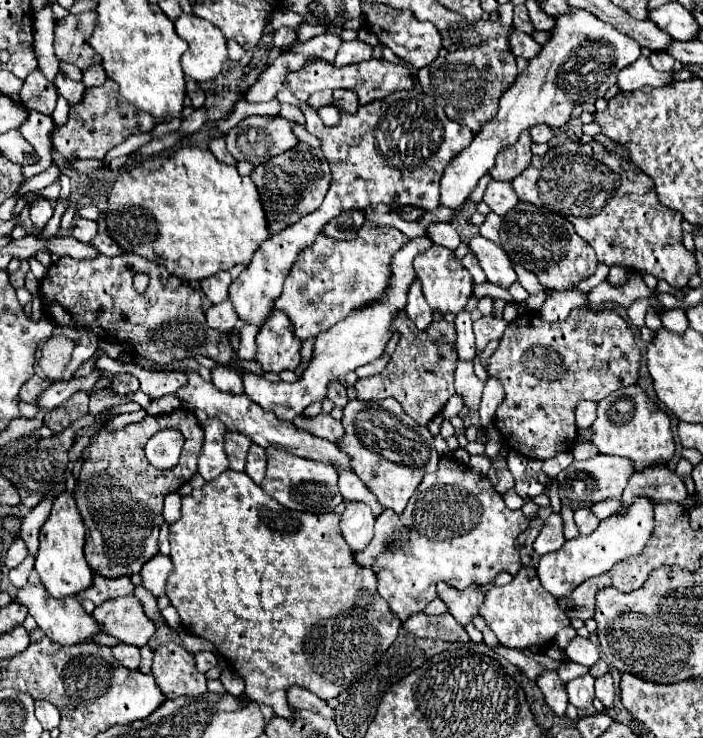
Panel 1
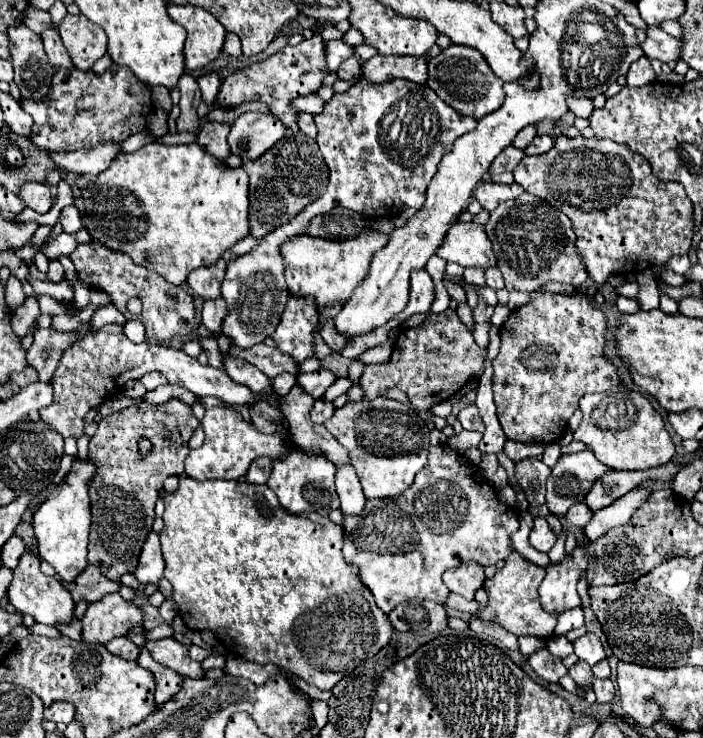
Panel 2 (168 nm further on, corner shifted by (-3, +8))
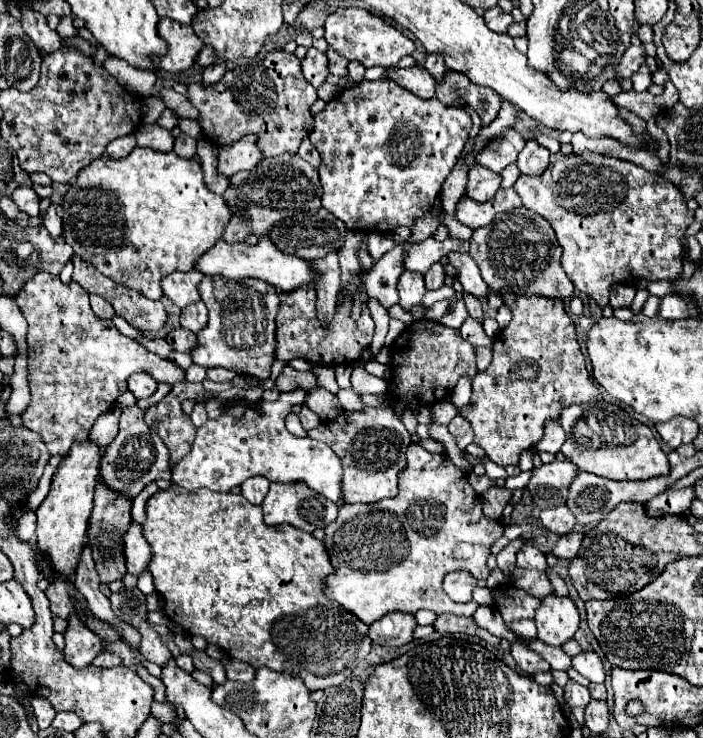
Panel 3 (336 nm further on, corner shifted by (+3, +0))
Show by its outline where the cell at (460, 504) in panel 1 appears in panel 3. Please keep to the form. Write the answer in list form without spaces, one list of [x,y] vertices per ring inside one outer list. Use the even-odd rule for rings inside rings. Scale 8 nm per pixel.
[[[410,446],[406,450],[406,468],[398,474],[398,482],[400,494],[396,498],[376,504],[340,506],[338,518],[324,528],[324,546],[334,566],[334,574],[324,580],[324,594],[364,624],[372,624],[388,612],[416,614],[420,608],[426,608],[440,614],[446,608],[446,600],[438,572],[444,568],[468,568],[468,562],[472,562],[472,568],[486,568],[490,546],[504,532],[498,520],[482,516],[480,496],[468,484],[466,470],[452,464],[448,456]]]

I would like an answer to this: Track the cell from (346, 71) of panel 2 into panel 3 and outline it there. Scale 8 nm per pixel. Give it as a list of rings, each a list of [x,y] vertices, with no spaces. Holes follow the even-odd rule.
[[[328,48],[324,54],[326,54],[326,58],[328,58],[328,70],[330,70],[330,74],[348,76],[348,70],[346,70],[348,60],[346,60],[344,56],[340,56],[334,48]]]

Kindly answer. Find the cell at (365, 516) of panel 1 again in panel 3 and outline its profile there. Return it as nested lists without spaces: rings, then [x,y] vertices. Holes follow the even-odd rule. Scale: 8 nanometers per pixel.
[[[304,390],[280,394],[276,402],[244,404],[232,402],[216,420],[208,420],[198,428],[192,450],[172,466],[172,482],[184,490],[208,488],[214,492],[230,492],[252,476],[264,476],[270,482],[302,482],[332,502],[342,502],[342,466],[340,458],[326,444],[312,438],[296,438],[286,430],[286,416],[294,404],[302,404]]]

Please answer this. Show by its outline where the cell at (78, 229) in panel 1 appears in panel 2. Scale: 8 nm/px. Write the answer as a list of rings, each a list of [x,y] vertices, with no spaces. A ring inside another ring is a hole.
[[[64,206],[62,212],[60,212],[60,224],[64,228],[64,232],[68,234],[74,234],[82,228],[82,218],[80,218],[80,212],[76,206]]]

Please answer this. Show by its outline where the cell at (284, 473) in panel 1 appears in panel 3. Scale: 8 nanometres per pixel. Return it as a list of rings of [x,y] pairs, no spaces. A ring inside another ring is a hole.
[[[296,482],[294,486],[270,484],[270,492],[266,494],[266,498],[262,502],[262,510],[264,510],[264,522],[268,526],[286,522],[304,532],[314,532],[316,528],[326,528],[338,516],[338,506],[334,502],[330,502],[328,498],[322,498],[320,494],[314,494],[314,490],[310,490],[308,486],[302,486],[302,482]]]

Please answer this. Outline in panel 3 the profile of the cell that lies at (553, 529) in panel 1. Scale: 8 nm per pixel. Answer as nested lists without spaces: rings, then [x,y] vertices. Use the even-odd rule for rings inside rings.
[[[526,542],[524,548],[516,554],[516,566],[518,568],[534,568],[534,570],[546,570],[548,568],[544,552],[530,542]]]

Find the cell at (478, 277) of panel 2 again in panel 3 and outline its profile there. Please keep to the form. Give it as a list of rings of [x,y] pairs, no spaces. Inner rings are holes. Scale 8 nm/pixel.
[[[464,292],[464,302],[466,302],[466,310],[468,310],[470,318],[482,322],[482,320],[484,320],[484,312],[482,312],[482,304],[480,304],[480,300],[478,300],[476,296]]]

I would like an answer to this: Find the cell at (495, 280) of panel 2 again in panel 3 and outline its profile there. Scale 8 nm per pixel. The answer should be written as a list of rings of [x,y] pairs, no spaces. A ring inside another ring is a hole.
[[[452,252],[452,254],[448,254],[448,262],[458,270],[458,280],[462,282],[462,286],[468,294],[472,294],[480,300],[484,300],[488,296],[488,286],[482,280],[476,262],[468,254]]]

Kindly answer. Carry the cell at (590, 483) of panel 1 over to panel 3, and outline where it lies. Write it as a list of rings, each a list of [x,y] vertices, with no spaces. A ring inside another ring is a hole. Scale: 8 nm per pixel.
[[[550,462],[532,468],[532,476],[526,484],[526,490],[532,496],[532,502],[538,508],[556,508],[566,504],[568,486],[578,474],[578,468],[572,462]]]

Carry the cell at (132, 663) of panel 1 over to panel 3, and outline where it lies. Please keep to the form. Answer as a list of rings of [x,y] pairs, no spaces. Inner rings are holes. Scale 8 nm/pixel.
[[[102,652],[98,654],[94,660],[92,660],[94,666],[100,666],[100,668],[114,668],[114,666],[120,666],[122,664],[122,658],[118,654],[110,654],[110,652]]]

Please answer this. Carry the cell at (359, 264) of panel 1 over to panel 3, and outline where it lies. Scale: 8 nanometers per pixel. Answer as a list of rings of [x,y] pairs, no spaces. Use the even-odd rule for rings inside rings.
[[[260,238],[256,244],[220,240],[198,258],[192,270],[202,272],[204,276],[224,276],[228,280],[258,278],[274,286],[278,292],[290,292],[298,288],[302,282],[314,282],[314,270],[306,260],[280,252],[278,248],[274,248],[274,244],[268,238]]]

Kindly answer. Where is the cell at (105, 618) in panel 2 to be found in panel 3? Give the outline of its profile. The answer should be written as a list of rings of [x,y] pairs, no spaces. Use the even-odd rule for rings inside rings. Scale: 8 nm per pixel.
[[[70,614],[68,618],[68,628],[64,632],[64,660],[76,668],[88,666],[96,654],[102,652],[102,642],[94,632],[90,632],[76,614]]]

